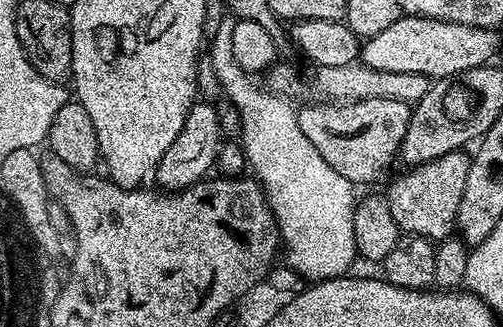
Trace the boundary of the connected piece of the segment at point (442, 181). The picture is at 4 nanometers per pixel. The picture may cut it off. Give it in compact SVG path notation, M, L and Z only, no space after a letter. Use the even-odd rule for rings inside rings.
M459 150L415 164L403 176L396 177L390 184L388 199L392 206L392 218L396 218L399 229L411 236L423 236L431 242L451 235L458 223L456 210L460 210L460 202L464 198L464 182L468 182L469 169L470 156Z

